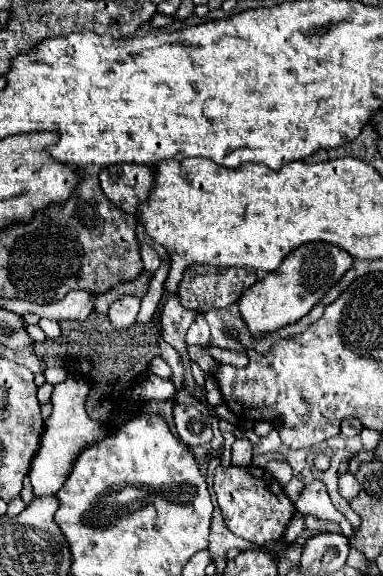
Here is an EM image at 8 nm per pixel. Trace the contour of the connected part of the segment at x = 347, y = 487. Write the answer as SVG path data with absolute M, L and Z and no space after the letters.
M341 474L339 476L339 494L345 498L345 500L351 500L351 498L355 498L357 496L357 492L359 492L359 484L357 484L357 480L353 478L353 474Z

